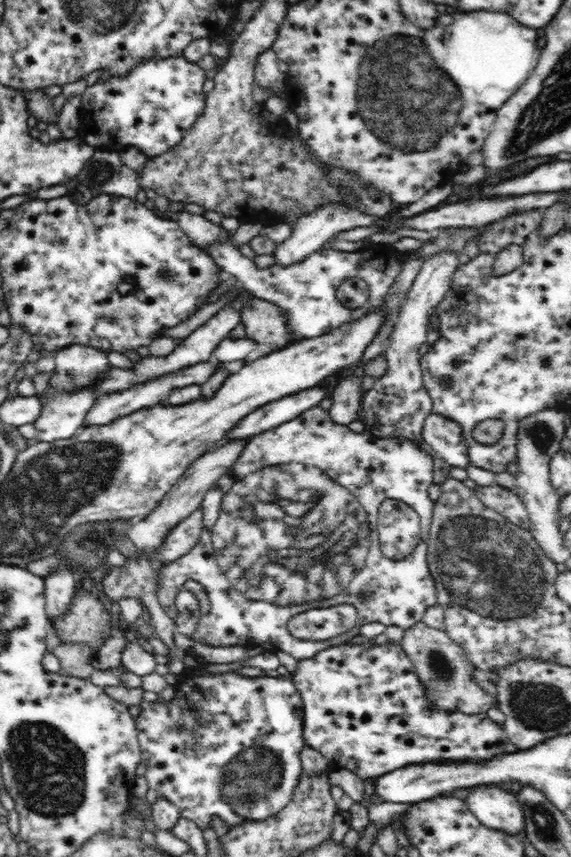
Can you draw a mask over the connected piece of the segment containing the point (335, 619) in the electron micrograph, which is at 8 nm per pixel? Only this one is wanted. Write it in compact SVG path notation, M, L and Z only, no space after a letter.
M334 606L334 608L310 608L296 614L287 624L288 632L300 640L330 640L348 632L354 626L352 606Z

